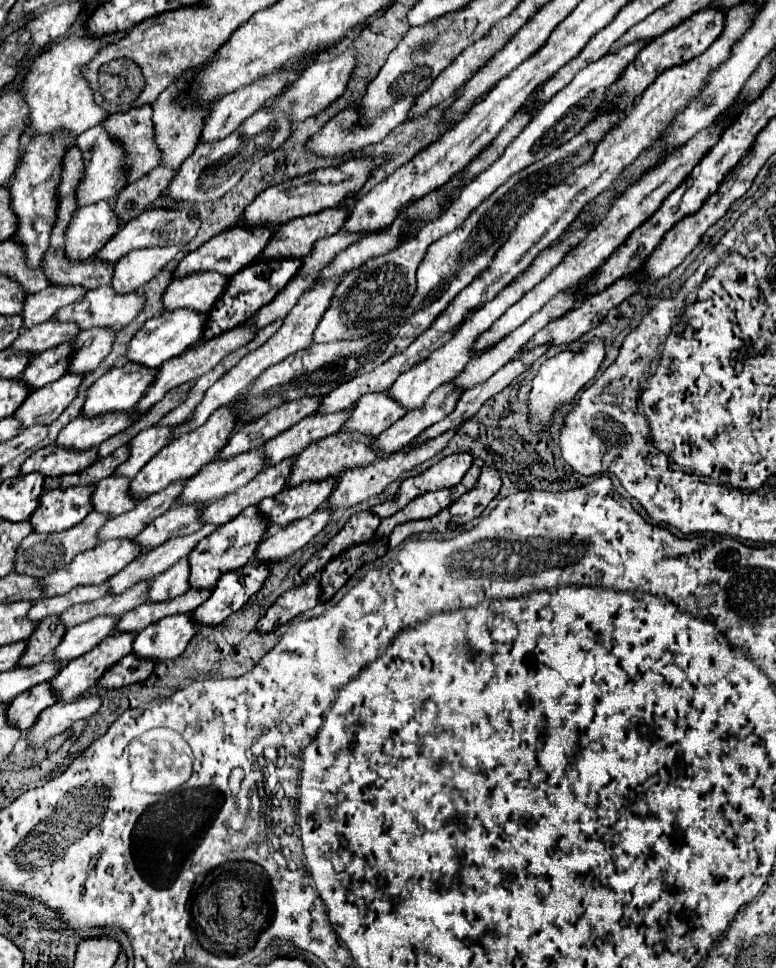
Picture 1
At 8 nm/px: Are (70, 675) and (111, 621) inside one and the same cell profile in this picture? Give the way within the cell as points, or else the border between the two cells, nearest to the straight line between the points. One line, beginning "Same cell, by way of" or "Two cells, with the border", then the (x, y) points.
Two cells, with the border (62, 665), (67, 665), (71, 660), (90, 652), (101, 640), (114, 634), (116, 631)

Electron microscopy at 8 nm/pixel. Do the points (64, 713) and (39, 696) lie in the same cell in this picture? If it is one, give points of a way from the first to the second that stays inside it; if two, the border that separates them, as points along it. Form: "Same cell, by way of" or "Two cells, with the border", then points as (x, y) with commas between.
Two cells, with the border (26, 733), (38, 720), (41, 712), (50, 708), (59, 700)

